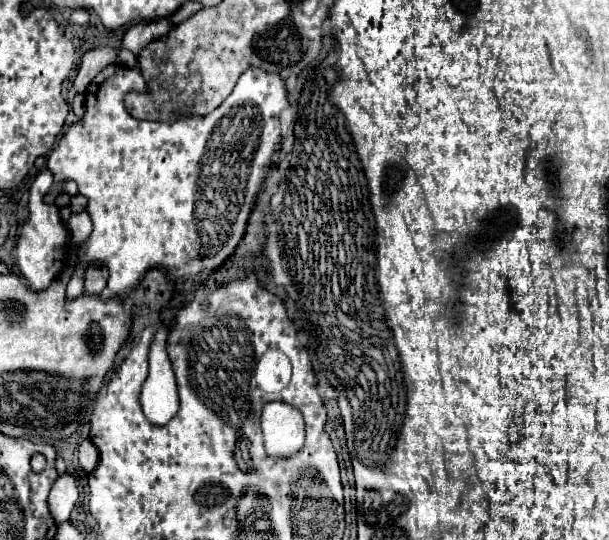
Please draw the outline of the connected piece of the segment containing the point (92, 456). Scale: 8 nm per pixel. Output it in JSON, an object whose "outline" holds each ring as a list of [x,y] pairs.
{"outline":[[[88,438],[78,448],[78,460],[80,460],[80,466],[86,472],[92,472],[96,468],[96,464],[98,464],[98,450],[96,450],[96,446]]]}

